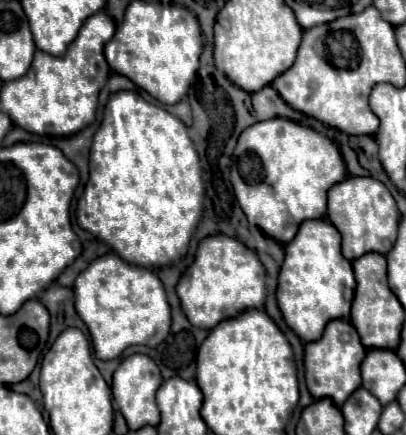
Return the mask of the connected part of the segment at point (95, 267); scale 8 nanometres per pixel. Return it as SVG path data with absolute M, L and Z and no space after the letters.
M114 252L96 258L78 274L74 294L76 312L88 326L94 354L100 360L118 358L134 344L156 348L170 332L170 306L160 278L146 268L124 262Z

